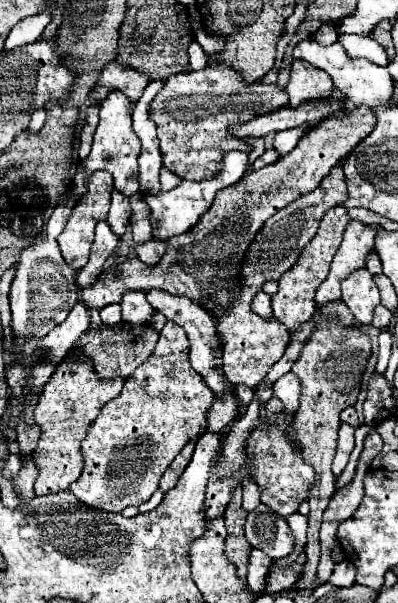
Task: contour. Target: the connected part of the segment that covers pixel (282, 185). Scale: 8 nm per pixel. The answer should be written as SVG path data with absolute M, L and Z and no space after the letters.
M365 107L323 119L317 127L309 129L299 145L283 159L259 171L251 169L235 185L221 189L209 211L197 221L195 227L183 235L165 239L167 249L157 265L145 265L139 257L127 255L117 267L103 271L93 287L81 291L83 303L91 309L101 309L109 303L119 303L123 293L129 289L149 291L157 287L173 295L185 295L211 313L229 309L231 299L241 291L241 263L245 259L245 251L253 243L257 231L261 231L263 223L281 207L313 191L331 167L341 161L365 135L369 135L373 127L375 115Z

